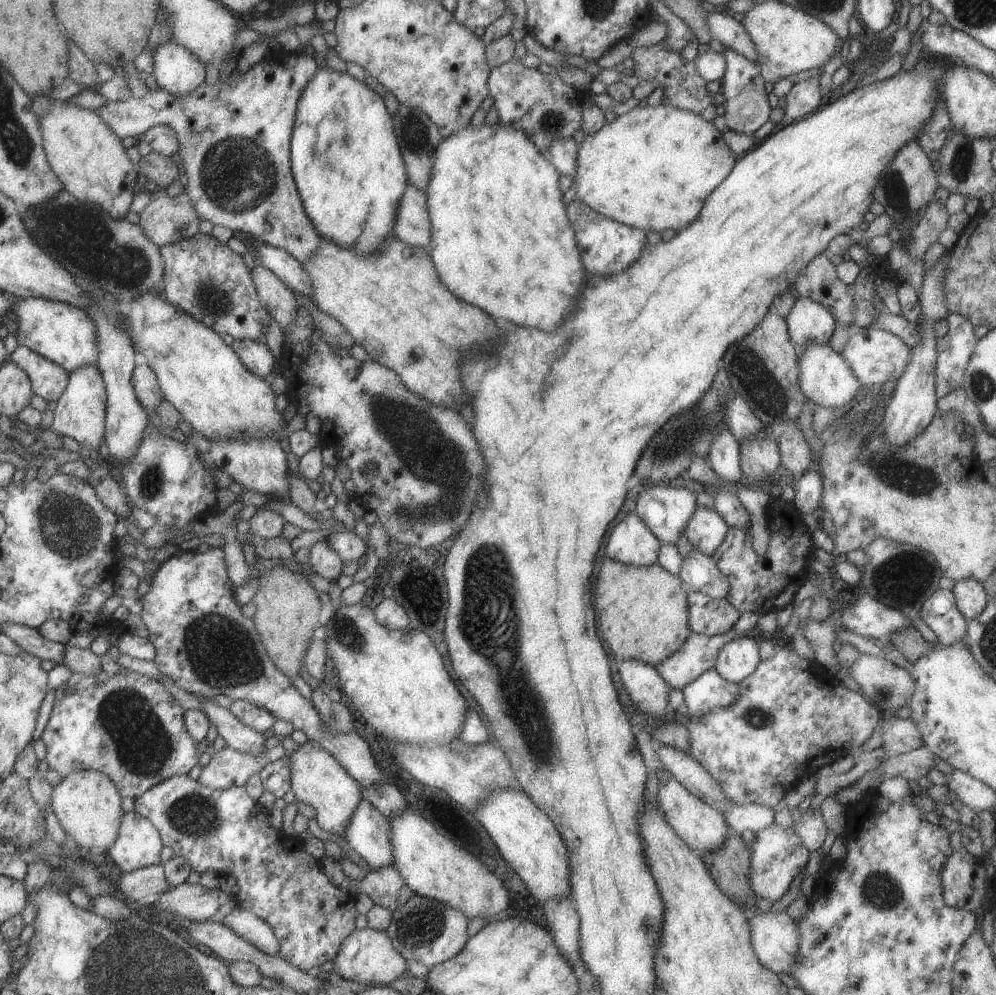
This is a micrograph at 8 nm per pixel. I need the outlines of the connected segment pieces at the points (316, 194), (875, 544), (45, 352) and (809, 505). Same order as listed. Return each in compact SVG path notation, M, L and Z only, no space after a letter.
M328 67L317 68L315 76L311 76L311 80L307 80L307 86L303 88L303 92L299 94L299 100L297 100L297 110L295 110L295 120L293 120L289 144L289 164L302 208L320 238L331 240L341 248L351 248L357 256L363 256L363 254L371 254L371 252L383 248L385 240L389 236L393 236L395 212L397 212L399 198L405 192L405 186L408 184L407 176L395 138L391 115L387 114L381 97L366 86L363 81L348 76L346 72L337 72L337 70L331 70Z
M875 538L862 550L867 560L860 567L863 568L861 586L865 588L867 596L885 606L894 607L895 610L903 612L903 616L911 620L910 626L915 628L927 643L938 642L935 634L921 621L921 616L919 616L921 604L939 588L939 579L944 576L935 560L931 558L931 554L907 543L883 538Z
M41 296L16 298L10 310L13 312L17 325L17 332L14 336L18 345L25 346L50 362L61 366L67 375L79 366L87 366L87 364L96 366L95 324L83 310L65 302L47 300Z
M810 467L793 482L792 504L801 514L811 514L821 497L821 474Z

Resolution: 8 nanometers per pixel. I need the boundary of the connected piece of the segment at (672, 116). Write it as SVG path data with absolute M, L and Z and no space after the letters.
M659 104L659 106L643 106L634 107L619 114L611 122L605 122L595 134L584 134L583 141L577 144L577 154L575 154L575 176L573 176L573 186L575 186L575 199L581 200L585 206L591 208L593 212L601 214L617 223L631 226L643 232L661 232L665 228L670 228L676 232L683 230L689 222L693 222L703 206L703 200L713 192L713 188L719 186L719 182L723 182L731 173L736 162L736 156L725 146L723 135L720 134L712 122L702 120L697 114L685 111L679 108L673 108L670 105Z

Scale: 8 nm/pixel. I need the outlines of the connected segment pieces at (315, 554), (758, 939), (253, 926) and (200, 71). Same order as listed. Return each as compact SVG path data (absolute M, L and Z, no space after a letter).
M327 540L315 542L310 548L309 566L313 573L327 580L330 584L337 582L341 574L341 558L327 544Z
M755 910L747 914L747 926L757 961L775 975L780 972L789 975L799 942L799 930L794 920L784 912L761 913Z
M235 907L221 920L216 920L223 924L235 935L249 942L255 949L268 956L278 956L279 942L273 935L273 930L261 918L255 917L247 910Z
M168 36L165 37L165 44L153 50L152 57L158 88L169 94L189 94L205 81L203 62Z

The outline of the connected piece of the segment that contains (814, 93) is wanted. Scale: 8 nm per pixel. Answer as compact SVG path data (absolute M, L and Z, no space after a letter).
M821 75L810 76L803 82L791 86L786 95L787 104L784 109L784 120L789 123L798 121L815 112L822 104L819 93L819 78Z

